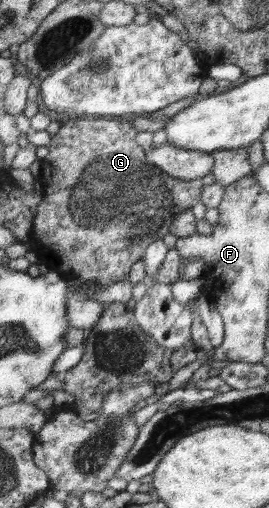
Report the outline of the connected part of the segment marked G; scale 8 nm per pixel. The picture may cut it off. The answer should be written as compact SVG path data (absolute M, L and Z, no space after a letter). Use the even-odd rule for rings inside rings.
M73 117L62 123L59 131L51 137L50 145L48 145L49 153L41 160L38 176L43 191L42 202L38 205L36 214L34 214L32 234L28 239L30 247L32 247L31 251L34 251L38 256L39 264L45 263L50 270L61 272L62 276L72 281L81 278L85 281L98 281L100 285L106 286L118 281L128 280L130 279L130 271L134 269L134 264L145 258L146 250L150 247L150 244L164 238L169 233L174 218L178 217L178 214L182 214L182 211L190 210L201 200L201 193L204 189L201 181L180 181L166 172L158 173L158 169L148 169L146 165L142 165L142 159L146 159L146 157L142 155L142 147L136 145L134 135L136 135L134 126L121 118Z

